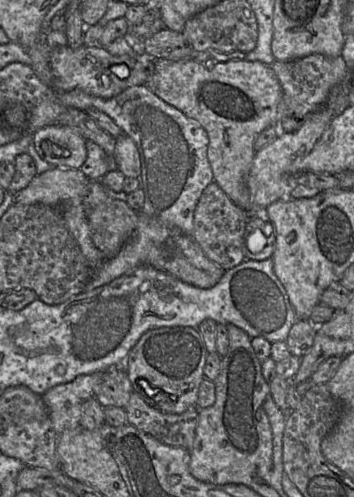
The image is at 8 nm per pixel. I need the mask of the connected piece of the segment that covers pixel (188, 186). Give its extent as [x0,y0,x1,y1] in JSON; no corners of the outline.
[57,85,214,237]

